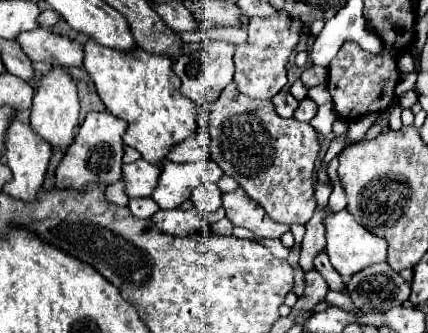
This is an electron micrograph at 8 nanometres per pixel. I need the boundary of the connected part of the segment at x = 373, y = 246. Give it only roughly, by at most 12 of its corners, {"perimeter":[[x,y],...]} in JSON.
{"perimeter":[[316,184],[326,212],[326,250],[344,278],[386,260],[386,242],[352,214],[328,212],[330,188]]}

